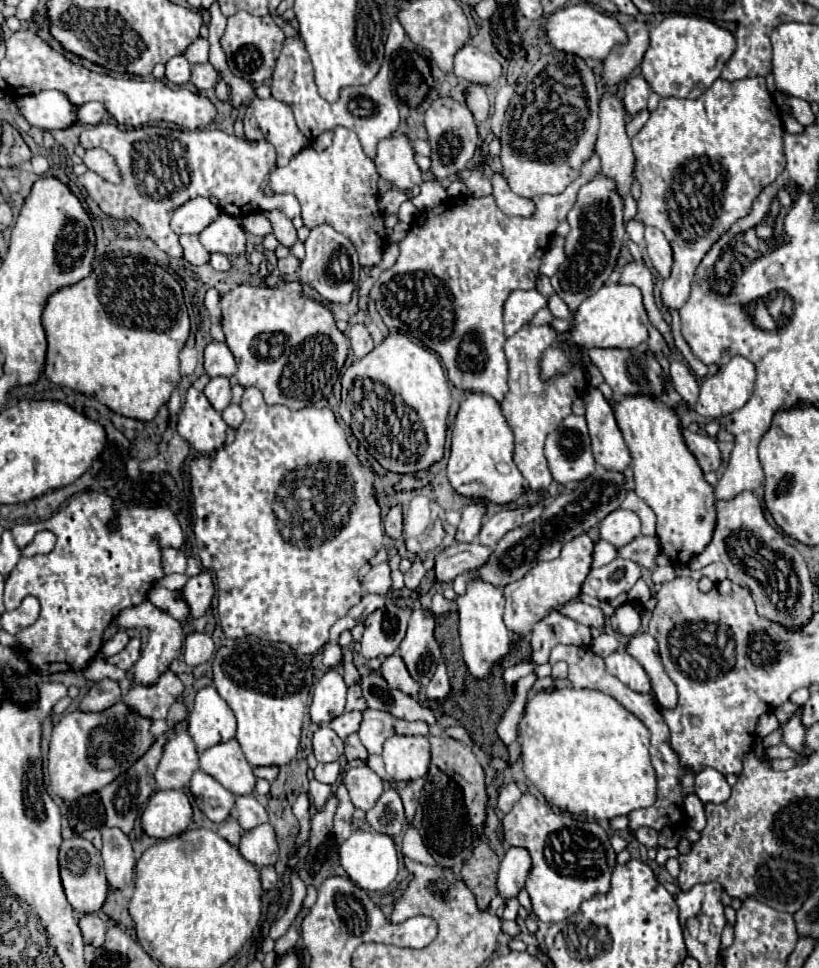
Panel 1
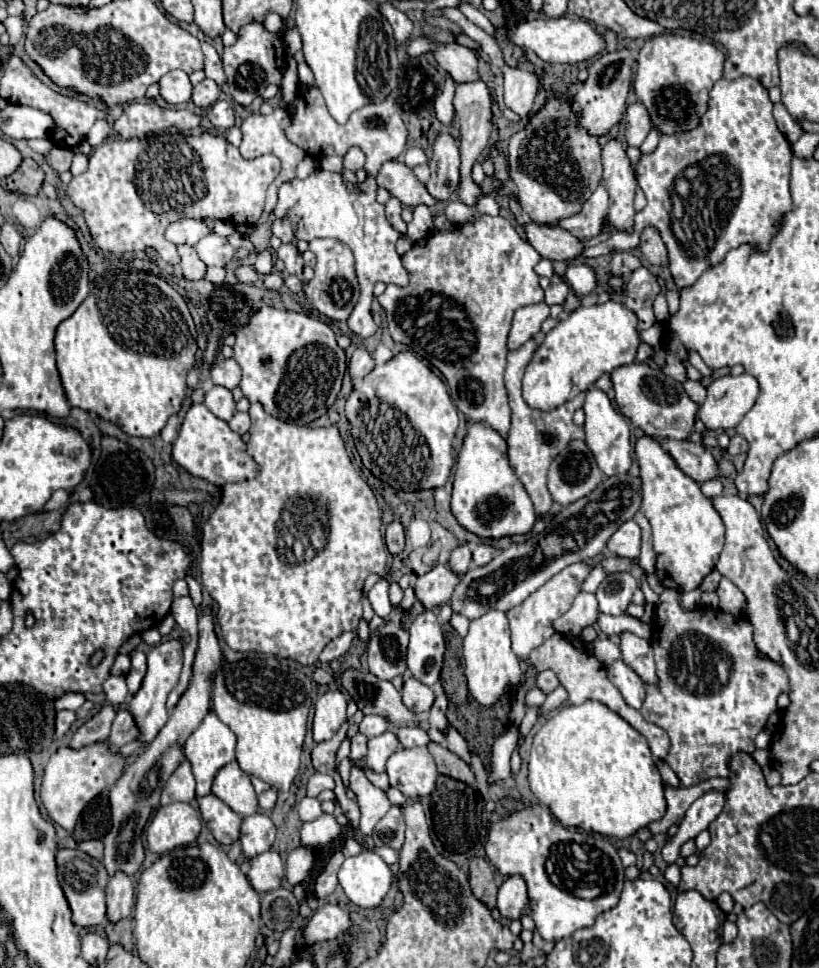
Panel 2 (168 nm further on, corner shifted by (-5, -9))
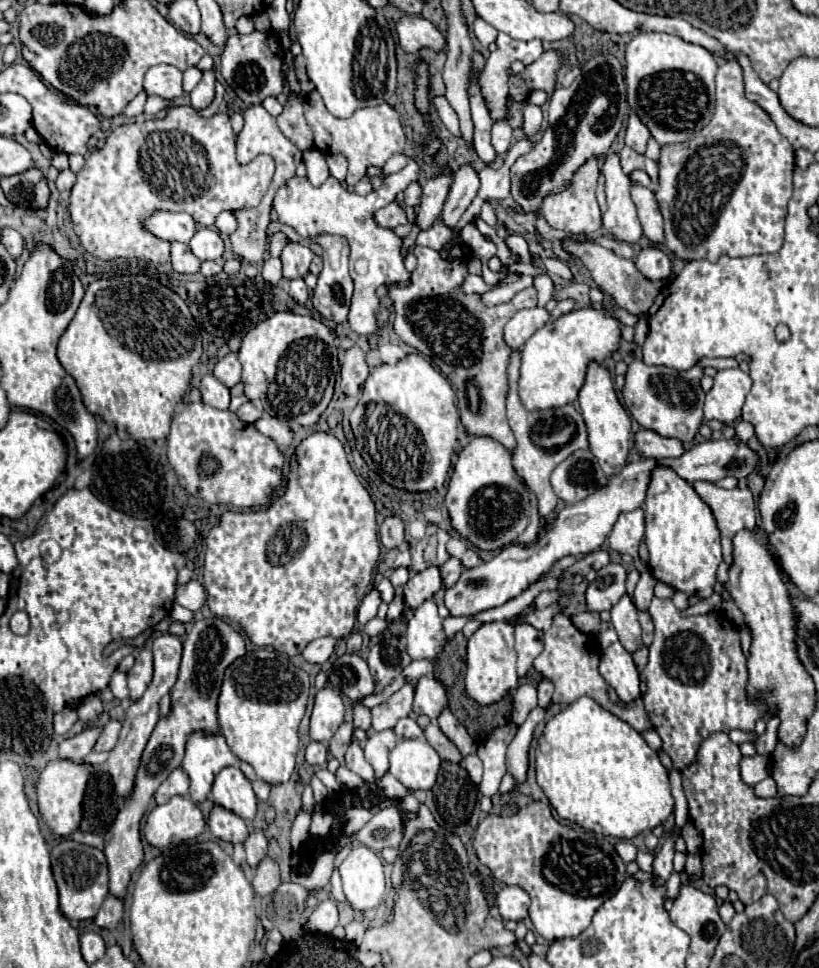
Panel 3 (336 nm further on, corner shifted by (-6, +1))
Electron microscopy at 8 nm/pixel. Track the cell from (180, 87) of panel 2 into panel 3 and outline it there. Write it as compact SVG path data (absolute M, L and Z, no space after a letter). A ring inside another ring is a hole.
M171 64L153 66L145 74L143 88L147 94L157 94L163 98L179 98L183 94L183 72Z

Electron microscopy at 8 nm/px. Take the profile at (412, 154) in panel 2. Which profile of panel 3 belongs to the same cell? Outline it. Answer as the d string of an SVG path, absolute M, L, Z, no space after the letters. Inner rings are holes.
M395 154L395 156L391 156L391 158L387 160L387 164L383 166L383 172L385 172L385 174L399 172L401 168L405 168L407 162L409 162L409 156L405 156L405 154Z

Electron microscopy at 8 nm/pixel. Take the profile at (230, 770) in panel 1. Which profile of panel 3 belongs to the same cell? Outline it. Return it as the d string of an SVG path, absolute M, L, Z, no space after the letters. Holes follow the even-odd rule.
M227 766L223 768L213 782L213 802L235 812L243 820L253 820L257 812L257 798L251 788L251 782L245 778L245 774L235 768Z

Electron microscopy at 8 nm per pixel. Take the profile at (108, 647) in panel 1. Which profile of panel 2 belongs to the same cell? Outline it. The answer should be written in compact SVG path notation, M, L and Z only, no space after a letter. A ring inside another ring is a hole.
M118 654L114 666L112 666L112 674L114 676L126 676L126 672L130 670L130 656L126 654Z

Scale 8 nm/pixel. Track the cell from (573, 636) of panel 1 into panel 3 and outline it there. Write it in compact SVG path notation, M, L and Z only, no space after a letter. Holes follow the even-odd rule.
M543 678L537 686L539 690L539 706L547 708L551 704L551 696L553 696L553 682L549 678Z

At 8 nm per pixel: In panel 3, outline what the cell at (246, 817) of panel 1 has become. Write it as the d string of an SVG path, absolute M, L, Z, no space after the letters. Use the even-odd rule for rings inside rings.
M253 828L245 840L245 852L249 866L257 866L267 856L267 838L261 828Z

